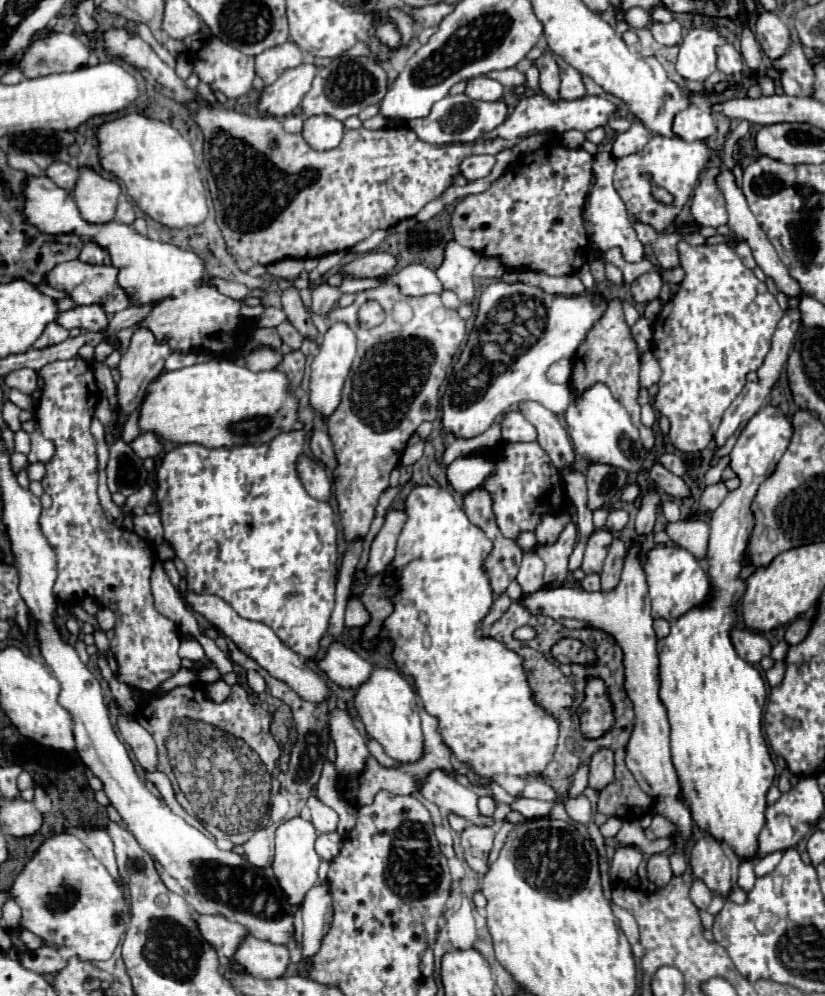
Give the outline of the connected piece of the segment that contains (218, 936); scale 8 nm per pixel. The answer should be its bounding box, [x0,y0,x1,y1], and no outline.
[198,915,250,959]

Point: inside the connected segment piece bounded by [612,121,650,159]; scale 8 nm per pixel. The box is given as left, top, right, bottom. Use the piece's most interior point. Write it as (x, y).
(634, 139)

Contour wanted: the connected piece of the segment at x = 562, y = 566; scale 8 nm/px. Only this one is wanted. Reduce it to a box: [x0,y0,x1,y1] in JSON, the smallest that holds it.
[536,523,576,588]

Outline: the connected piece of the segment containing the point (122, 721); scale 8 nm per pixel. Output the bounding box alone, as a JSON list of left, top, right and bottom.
[118,715,158,773]

